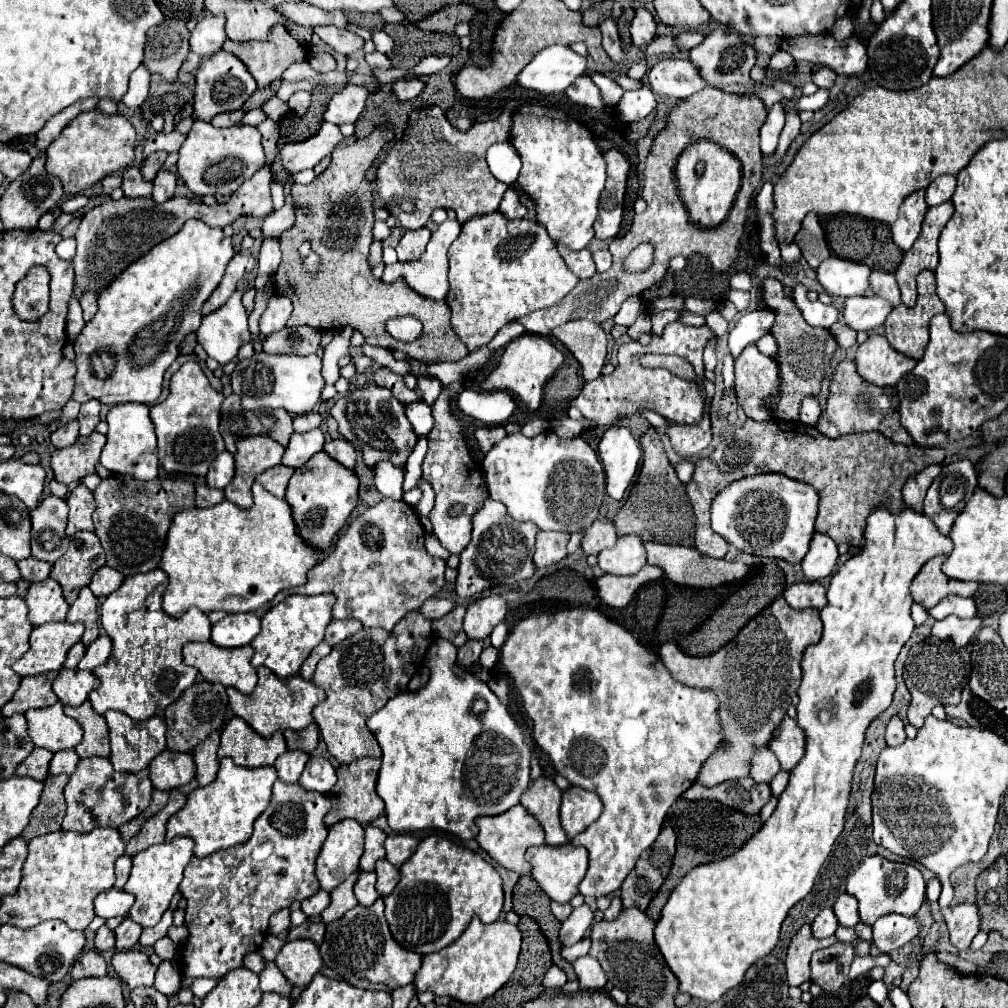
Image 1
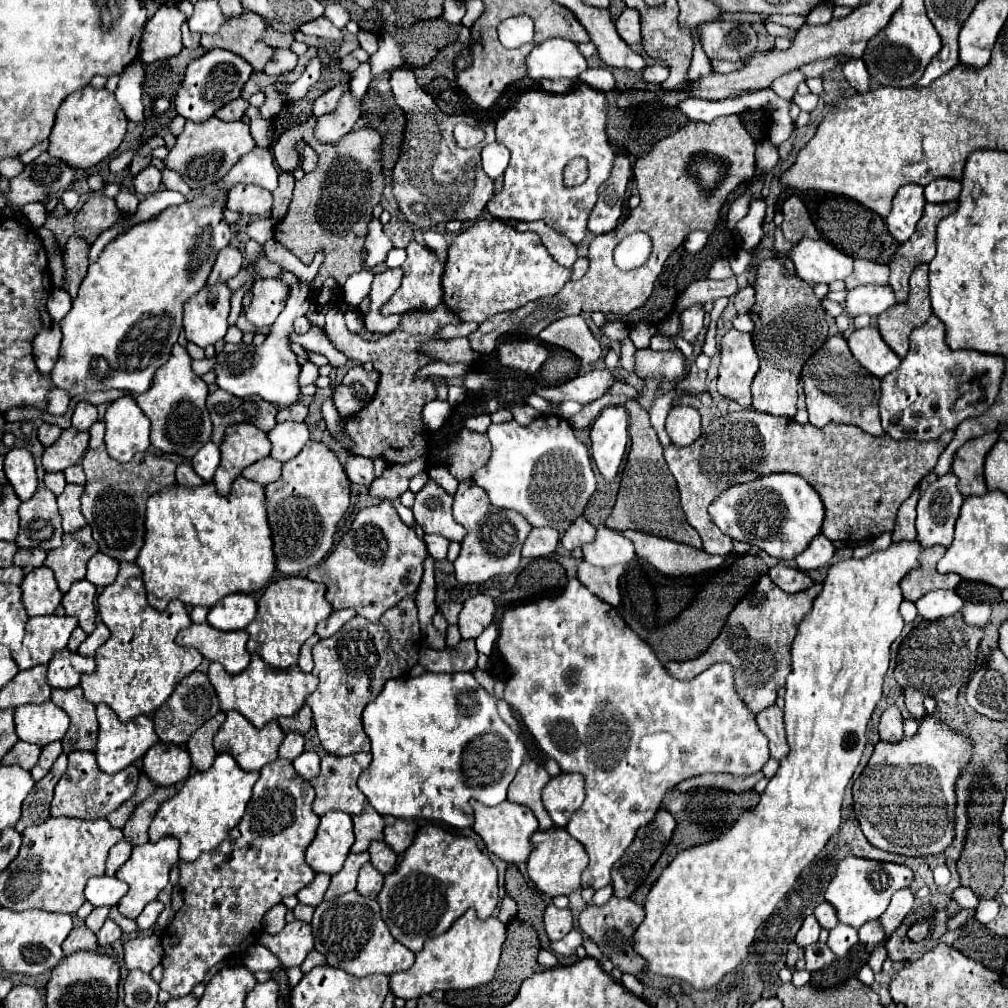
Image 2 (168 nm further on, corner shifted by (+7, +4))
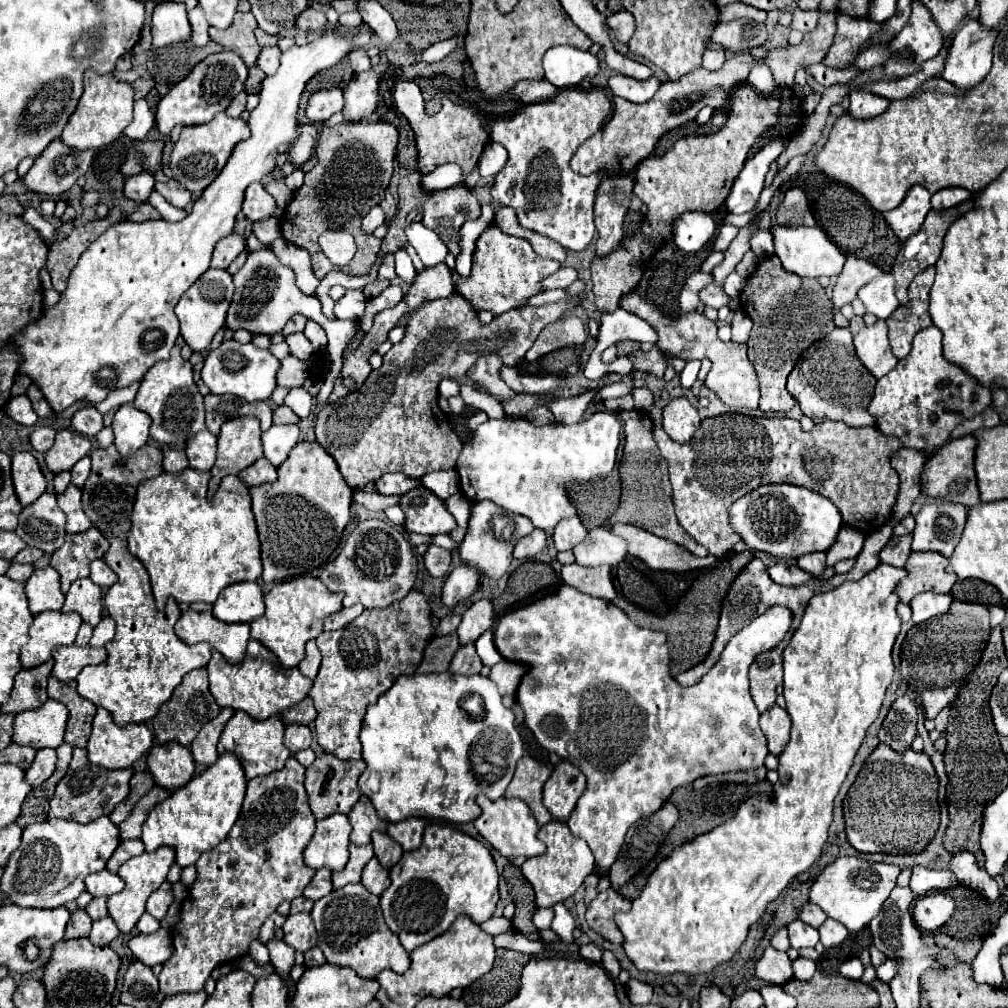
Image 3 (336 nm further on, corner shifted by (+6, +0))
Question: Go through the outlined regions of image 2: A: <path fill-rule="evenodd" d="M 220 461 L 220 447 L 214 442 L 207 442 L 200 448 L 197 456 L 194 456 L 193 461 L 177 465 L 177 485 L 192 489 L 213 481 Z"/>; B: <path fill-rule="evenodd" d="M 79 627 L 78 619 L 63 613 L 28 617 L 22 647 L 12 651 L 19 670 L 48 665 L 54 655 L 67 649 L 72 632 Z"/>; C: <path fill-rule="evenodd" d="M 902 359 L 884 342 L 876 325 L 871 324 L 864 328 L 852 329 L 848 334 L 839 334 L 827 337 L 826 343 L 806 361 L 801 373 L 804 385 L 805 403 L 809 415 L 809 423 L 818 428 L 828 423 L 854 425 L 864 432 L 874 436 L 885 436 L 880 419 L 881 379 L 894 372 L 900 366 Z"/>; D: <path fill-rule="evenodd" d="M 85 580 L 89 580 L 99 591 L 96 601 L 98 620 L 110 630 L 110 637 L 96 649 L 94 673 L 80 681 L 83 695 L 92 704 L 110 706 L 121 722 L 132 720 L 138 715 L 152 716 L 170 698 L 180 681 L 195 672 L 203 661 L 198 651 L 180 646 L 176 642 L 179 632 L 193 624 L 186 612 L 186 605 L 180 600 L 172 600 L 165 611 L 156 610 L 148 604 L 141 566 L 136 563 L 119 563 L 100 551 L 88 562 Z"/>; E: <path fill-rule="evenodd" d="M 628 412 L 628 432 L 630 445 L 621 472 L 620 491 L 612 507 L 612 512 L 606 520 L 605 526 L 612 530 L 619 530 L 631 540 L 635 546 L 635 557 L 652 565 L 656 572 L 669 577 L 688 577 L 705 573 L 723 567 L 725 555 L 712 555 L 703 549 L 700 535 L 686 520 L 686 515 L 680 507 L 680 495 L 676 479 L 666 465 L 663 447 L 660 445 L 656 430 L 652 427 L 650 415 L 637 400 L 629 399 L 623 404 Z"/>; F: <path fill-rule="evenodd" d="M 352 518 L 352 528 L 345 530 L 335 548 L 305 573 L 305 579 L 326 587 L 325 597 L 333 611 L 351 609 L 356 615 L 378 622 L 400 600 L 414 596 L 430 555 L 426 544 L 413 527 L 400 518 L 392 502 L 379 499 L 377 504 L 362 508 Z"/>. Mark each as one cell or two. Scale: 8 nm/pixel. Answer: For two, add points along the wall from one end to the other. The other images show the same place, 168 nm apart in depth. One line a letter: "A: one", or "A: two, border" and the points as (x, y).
A: two, border (190, 462), (193, 469), (206, 483)
B: one
C: two, border (846, 334), (845, 338), (851, 355), (863, 367), (880, 379)
D: two, border (119, 563), (116, 577), (113, 581), (98, 590)
E: two, border (622, 532), (626, 529), (636, 529), (702, 549)
F: one

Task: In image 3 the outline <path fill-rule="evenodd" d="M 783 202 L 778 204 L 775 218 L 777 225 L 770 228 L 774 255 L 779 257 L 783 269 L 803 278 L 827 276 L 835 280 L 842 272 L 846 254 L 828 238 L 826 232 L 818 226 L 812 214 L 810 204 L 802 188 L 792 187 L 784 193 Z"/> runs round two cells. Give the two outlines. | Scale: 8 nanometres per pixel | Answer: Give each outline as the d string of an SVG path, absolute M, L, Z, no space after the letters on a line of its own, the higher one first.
M792 187L784 193L783 202L778 204L775 218L783 226L815 226L816 219L802 188Z
M779 223L770 228L774 255L779 257L783 269L803 278L816 278L827 276L835 280L842 272L846 254L828 238L826 232L818 226L783 226Z

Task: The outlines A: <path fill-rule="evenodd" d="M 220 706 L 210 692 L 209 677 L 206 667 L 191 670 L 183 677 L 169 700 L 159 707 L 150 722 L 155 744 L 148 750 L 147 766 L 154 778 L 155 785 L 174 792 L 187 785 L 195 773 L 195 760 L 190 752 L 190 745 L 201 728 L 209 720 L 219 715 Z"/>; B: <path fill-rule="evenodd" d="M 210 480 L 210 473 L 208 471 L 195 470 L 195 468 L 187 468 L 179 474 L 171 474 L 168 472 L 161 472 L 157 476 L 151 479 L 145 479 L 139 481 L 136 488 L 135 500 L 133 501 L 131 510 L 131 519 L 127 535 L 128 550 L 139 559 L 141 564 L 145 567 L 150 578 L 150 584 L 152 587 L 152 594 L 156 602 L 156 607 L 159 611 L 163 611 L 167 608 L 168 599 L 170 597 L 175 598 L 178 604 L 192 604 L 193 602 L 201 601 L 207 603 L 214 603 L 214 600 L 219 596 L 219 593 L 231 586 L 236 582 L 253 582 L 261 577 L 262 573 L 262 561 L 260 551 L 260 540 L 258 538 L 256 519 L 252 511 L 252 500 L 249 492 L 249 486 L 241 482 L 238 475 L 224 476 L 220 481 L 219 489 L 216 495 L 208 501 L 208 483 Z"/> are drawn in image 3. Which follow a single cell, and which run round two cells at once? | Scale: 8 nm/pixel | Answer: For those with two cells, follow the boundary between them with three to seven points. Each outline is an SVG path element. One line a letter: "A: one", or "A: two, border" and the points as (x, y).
A: two, border (155, 744), (174, 741), (189, 747)
B: one

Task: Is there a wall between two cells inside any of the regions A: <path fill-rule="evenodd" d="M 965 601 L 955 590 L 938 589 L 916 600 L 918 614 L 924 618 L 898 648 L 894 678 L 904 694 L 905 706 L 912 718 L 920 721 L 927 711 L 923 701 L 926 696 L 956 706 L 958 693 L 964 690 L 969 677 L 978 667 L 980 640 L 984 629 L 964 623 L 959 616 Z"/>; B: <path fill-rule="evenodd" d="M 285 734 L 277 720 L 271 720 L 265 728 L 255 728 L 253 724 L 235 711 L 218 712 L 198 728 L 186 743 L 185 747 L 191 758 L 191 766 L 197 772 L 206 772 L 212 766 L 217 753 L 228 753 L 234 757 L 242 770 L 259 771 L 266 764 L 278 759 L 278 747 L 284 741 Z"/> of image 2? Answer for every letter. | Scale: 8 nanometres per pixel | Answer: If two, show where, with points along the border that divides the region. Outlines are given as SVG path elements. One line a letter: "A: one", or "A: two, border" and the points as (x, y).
A: two, border (958, 614), (955, 613), (932, 620), (924, 619)
B: two, border (225, 713), (223, 721), (212, 738), (212, 746), (216, 753)

